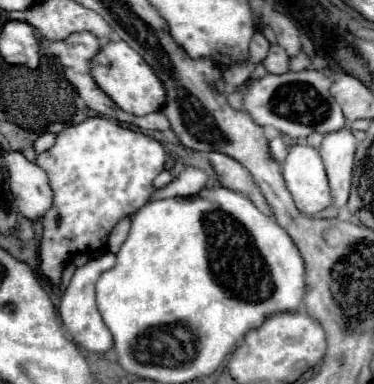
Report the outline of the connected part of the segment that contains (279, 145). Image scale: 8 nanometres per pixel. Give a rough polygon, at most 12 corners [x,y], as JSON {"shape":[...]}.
{"shape":[[282,137],[270,139],[270,157],[282,163],[288,155],[288,145]]}

